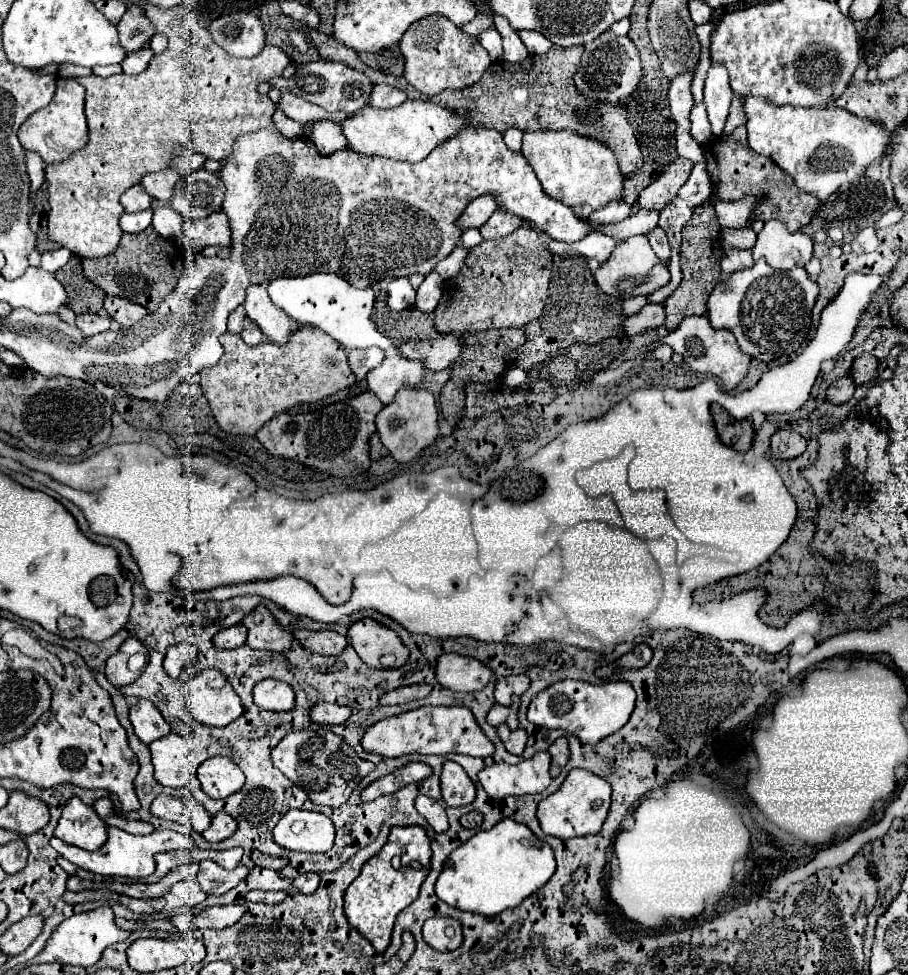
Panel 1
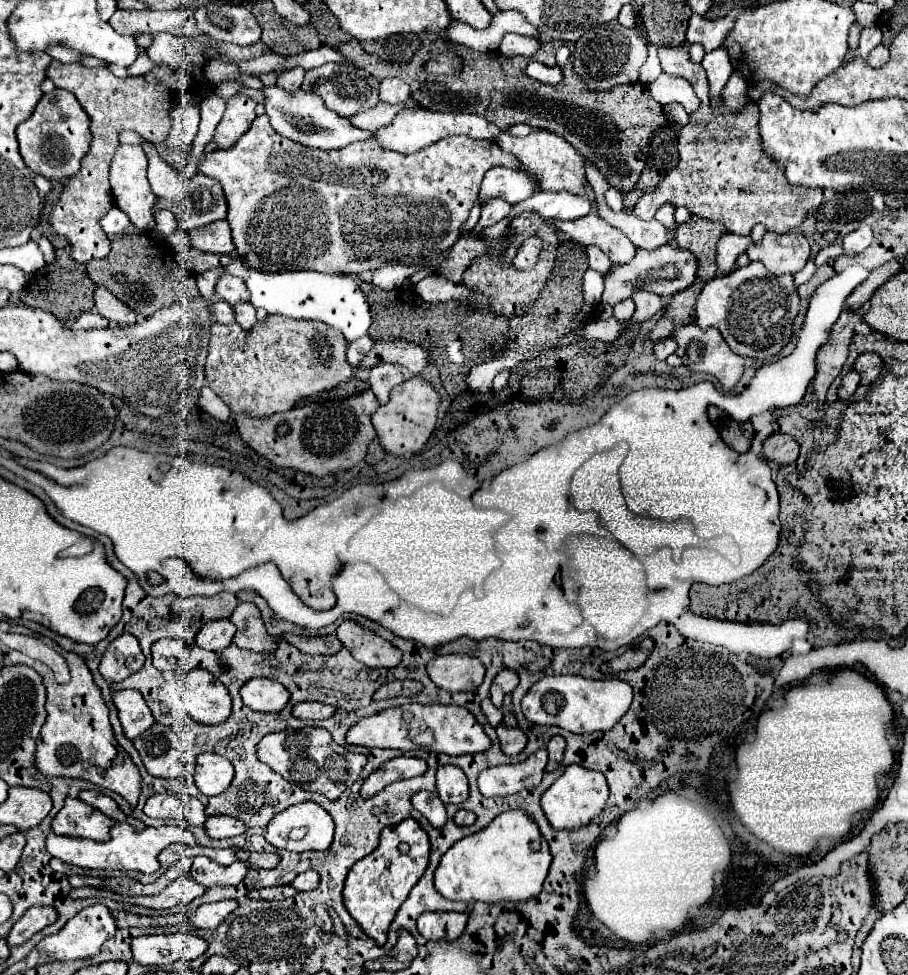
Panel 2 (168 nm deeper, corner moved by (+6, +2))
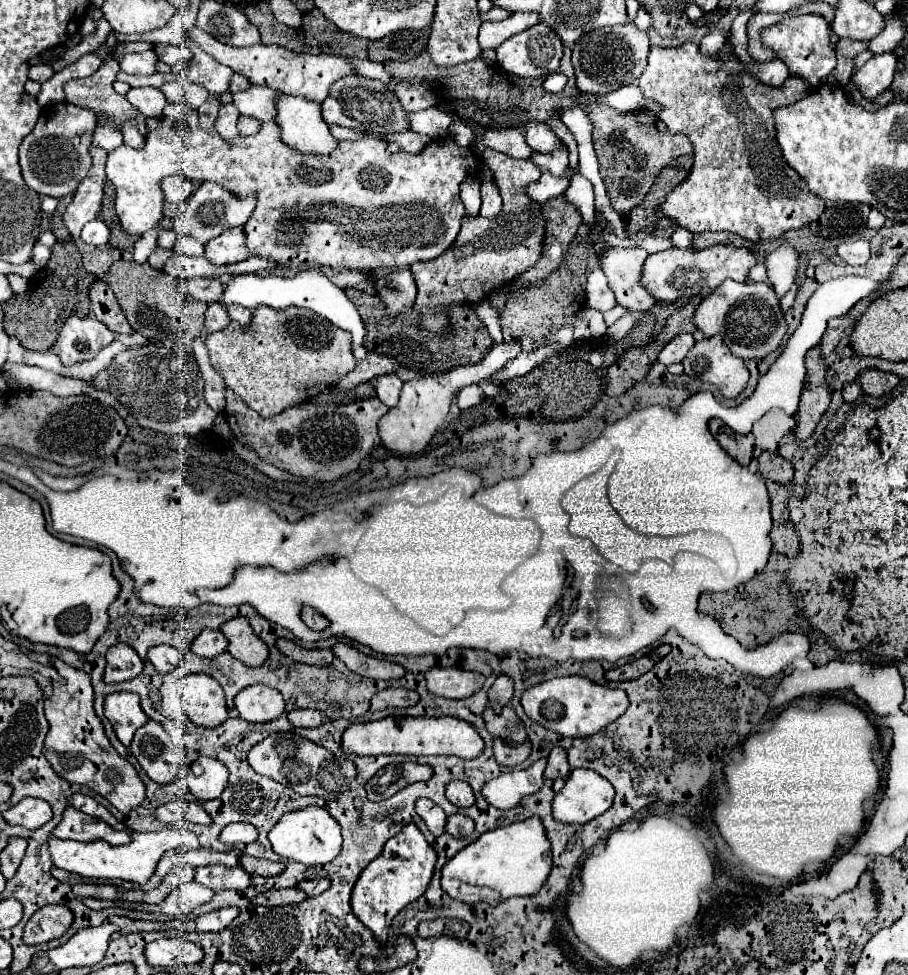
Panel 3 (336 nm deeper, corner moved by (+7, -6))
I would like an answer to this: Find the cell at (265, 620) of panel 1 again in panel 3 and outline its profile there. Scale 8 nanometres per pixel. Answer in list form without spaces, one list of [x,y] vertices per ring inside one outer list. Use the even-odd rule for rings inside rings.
[[[237,616],[237,618],[229,620],[229,622],[225,622],[221,626],[221,632],[229,640],[227,652],[231,656],[235,656],[239,662],[243,662],[245,666],[255,668],[255,666],[261,666],[267,660],[269,648],[267,648],[267,644],[263,640],[259,640],[253,634],[247,618]]]

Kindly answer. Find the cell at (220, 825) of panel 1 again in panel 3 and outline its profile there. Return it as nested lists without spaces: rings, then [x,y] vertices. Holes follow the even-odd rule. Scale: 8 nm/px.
[[[237,822],[237,824],[227,824],[221,832],[221,842],[225,844],[237,844],[237,842],[255,842],[257,840],[257,830],[251,824],[245,822]]]

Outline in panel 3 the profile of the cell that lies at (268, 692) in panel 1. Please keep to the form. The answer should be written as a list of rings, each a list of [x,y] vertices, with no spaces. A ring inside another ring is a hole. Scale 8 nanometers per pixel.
[[[249,686],[235,696],[235,710],[247,722],[271,722],[283,714],[285,702],[269,686]]]

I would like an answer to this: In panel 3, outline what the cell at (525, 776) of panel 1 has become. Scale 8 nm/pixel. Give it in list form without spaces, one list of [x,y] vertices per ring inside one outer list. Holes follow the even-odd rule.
[[[541,758],[525,770],[501,774],[499,778],[493,778],[483,786],[483,796],[491,806],[511,810],[521,802],[523,796],[529,796],[541,790],[545,766],[547,766],[547,760]]]

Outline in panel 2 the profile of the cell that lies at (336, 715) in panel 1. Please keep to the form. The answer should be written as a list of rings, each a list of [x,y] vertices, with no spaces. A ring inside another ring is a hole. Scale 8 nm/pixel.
[[[300,702],[292,710],[292,714],[296,718],[302,718],[302,720],[326,720],[334,712],[336,712],[336,708],[328,706],[324,702]]]

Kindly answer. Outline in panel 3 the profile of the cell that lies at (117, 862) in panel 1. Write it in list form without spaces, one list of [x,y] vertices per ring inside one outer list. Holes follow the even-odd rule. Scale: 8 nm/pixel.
[[[165,828],[159,832],[133,832],[131,844],[125,846],[111,846],[105,840],[93,840],[93,842],[75,842],[75,840],[59,840],[49,838],[49,852],[53,858],[53,864],[57,868],[63,868],[67,872],[75,872],[83,878],[129,880],[137,884],[145,884],[151,874],[155,872],[155,866],[163,852],[171,848],[199,848],[199,838],[189,830],[179,828]]]

